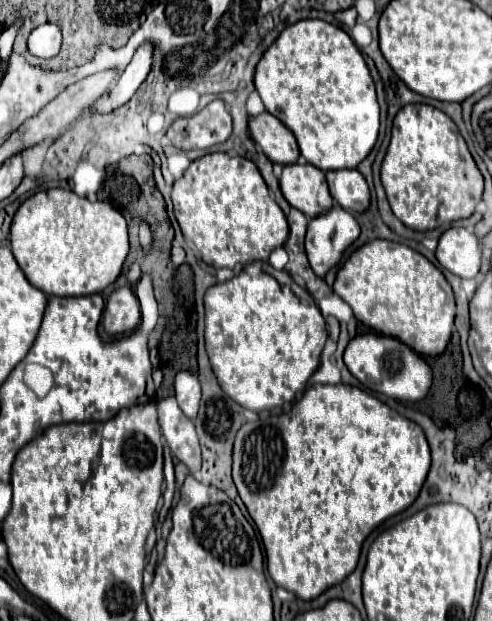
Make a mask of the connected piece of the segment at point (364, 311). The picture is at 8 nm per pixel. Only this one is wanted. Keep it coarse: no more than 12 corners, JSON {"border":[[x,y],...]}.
{"border":[[370,241],[332,289],[422,357],[446,351],[454,291],[418,251]]}

